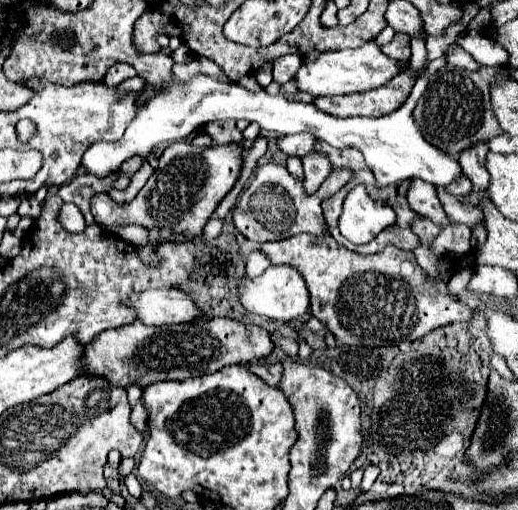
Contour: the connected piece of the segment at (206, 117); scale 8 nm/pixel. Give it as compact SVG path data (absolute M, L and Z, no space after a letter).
M443 53L439 59L435 59L435 61L431 61L431 63L427 65L425 73L417 79L417 83L415 83L415 87L411 89L411 95L407 97L407 103L405 103L403 107L399 107L397 111L393 111L393 113L389 113L389 115L377 117L377 119L373 119L373 117L347 117L347 119L327 117L329 113L321 113L313 103L289 101L289 99L285 99L281 93L275 95L275 97L267 95L265 91L251 93L251 91L241 89L241 87L237 87L237 85L225 85L225 83L219 83L219 81L215 81L215 79L211 79L211 77L199 75L199 77L195 77L191 83L171 83L171 85L167 85L167 87L165 87L161 93L157 93L143 109L139 109L137 117L133 119L133 123L129 125L129 129L125 131L125 135L123 135L121 141L117 141L117 143L93 143L93 145L85 151L81 165L83 165L83 169L85 169L87 173L93 173L95 177L107 177L107 175L115 173L115 171L119 169L119 165L121 165L125 159L129 159L131 155L141 155L143 159L149 161L149 151L151 151L153 147L159 147L159 145L171 143L171 141L179 141L179 139L187 137L193 129L203 127L203 125L209 123L209 121L215 121L215 119L235 119L235 121L247 119L247 121L257 121L261 129L265 129L265 131L275 131L275 133L279 133L279 135L289 135L289 133L303 133L303 131L307 131L307 133L313 133L317 139L321 139L321 141L325 141L325 143L329 143L329 145L333 145L333 147L341 147L341 149L343 149L343 147L355 147L355 149L359 149L359 151L365 155L367 167L369 167L369 169L373 171L373 175L375 175L377 189L385 189L385 187L389 187L389 185L401 183L401 181L411 179L411 177L421 177L423 181L433 183L433 185L449 185L453 179L457 179L457 177L461 175L461 167L459 167L457 159L453 159L453 157L449 157L447 153L439 151L437 147L429 145L429 143L421 137L421 131L417 129L417 123L413 121L413 109L415 109L415 105L417 105L421 93L425 91L425 85L429 85L429 77L431 77L437 69L441 69L443 65L445 65L445 53Z

